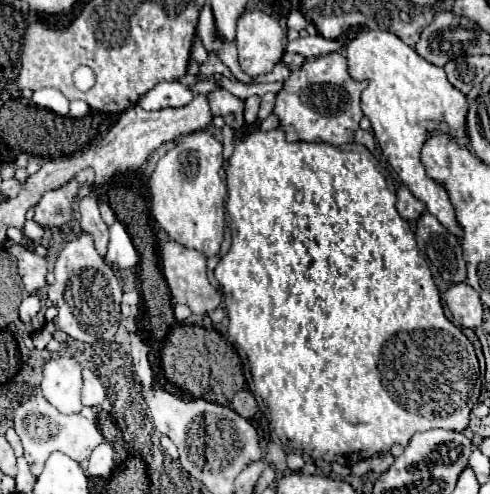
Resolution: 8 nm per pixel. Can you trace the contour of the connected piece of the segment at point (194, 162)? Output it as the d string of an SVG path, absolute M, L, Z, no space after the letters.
M200 129L182 135L176 147L158 161L150 177L150 209L156 223L170 239L184 247L198 249L206 257L220 251L224 237L226 183L220 179L222 161L222 143L208 129Z

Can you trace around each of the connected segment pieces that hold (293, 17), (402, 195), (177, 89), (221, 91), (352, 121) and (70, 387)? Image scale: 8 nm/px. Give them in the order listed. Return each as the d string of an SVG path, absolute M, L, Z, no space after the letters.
M291 11L287 16L287 27L288 29L296 29L296 31L302 31L306 29L308 21L304 19L304 15L300 11Z
M402 185L402 187L398 189L396 209L398 209L398 213L400 213L406 221L410 221L410 223L414 223L414 221L418 219L418 213L424 213L424 211L426 211L426 207L422 205L422 201L418 201L418 199L408 191L406 185Z
M162 81L156 83L150 91L146 91L140 99L138 105L144 111L158 111L166 107L182 107L192 101L192 91L186 85L180 85L178 81Z
M224 87L212 89L210 93L206 93L206 99L208 99L208 105L210 105L212 115L226 117L230 113L236 115L236 113L242 113L244 111L244 99L238 99L236 95L232 95Z
M328 53L322 57L306 59L300 69L290 71L290 77L284 81L282 89L276 95L274 109L272 113L278 117L278 129L286 133L288 141L288 131L296 135L298 141L326 141L330 145L342 145L342 143L352 143L354 131L358 129L358 123L362 119L362 109L360 109L360 93L364 91L366 81L354 81L348 73L348 63L342 53Z
M56 357L46 361L42 393L50 405L60 413L80 413L80 391L82 391L82 369L72 357Z

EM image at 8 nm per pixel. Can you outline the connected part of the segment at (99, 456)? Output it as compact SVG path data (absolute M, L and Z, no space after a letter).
M102 441L102 445L98 445L90 455L88 473L92 477L110 477L112 469L114 469L114 449L110 443Z

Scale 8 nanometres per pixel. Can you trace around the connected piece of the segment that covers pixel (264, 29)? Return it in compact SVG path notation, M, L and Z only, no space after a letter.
M258 9L242 13L238 21L236 47L240 67L246 75L258 77L270 73L284 55L284 43L286 33L274 17Z

